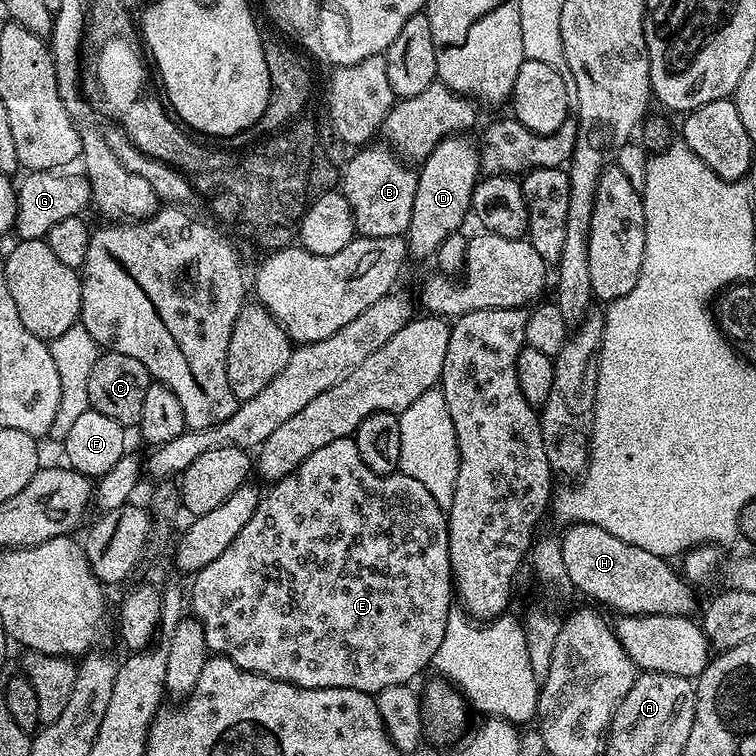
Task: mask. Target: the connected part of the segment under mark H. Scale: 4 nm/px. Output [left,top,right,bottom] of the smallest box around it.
[559,523,696,616]

